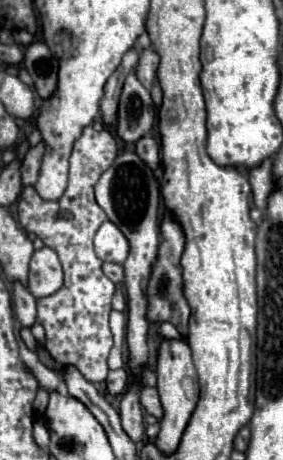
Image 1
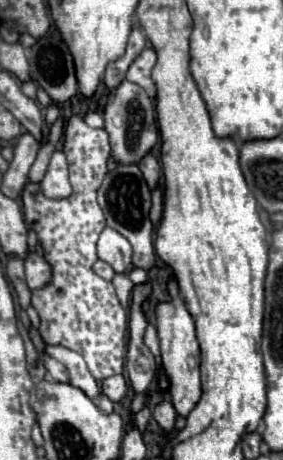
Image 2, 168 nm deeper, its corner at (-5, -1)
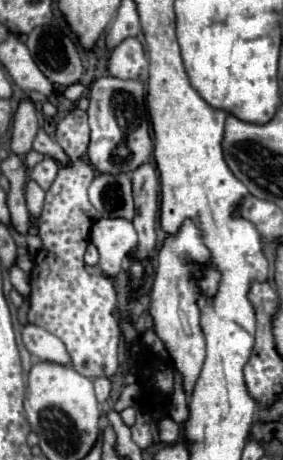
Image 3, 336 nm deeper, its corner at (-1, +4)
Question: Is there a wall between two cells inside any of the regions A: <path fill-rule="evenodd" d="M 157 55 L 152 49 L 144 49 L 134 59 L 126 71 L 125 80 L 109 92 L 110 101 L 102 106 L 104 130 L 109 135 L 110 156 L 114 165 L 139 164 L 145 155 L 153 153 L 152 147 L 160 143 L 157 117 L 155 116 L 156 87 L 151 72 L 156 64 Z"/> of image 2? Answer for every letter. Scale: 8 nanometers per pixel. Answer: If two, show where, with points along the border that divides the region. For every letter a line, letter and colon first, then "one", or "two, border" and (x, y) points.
A: two, border (125, 80), (135, 82), (153, 100)

